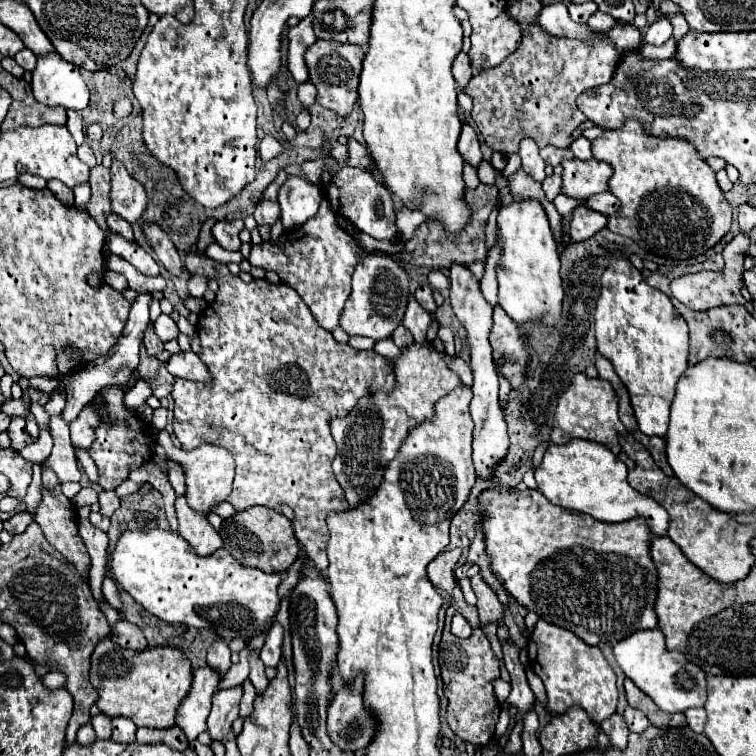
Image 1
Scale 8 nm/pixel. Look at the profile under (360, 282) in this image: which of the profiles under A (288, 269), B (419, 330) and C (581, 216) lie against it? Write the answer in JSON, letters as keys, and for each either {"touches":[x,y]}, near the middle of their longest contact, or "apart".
{"A":{"touches":[350,282]},"B":{"touches":[406,309]},"C":"apart"}

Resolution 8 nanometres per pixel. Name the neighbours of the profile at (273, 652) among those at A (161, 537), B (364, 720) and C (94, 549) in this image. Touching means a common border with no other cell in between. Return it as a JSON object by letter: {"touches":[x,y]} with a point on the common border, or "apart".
{"A":{"touches":[271,627]},"B":"apart","C":"apart"}

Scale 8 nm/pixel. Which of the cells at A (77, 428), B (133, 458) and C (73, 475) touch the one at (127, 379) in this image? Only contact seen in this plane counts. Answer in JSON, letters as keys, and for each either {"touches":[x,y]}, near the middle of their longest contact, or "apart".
{"A":{"touches":[79,412]},"B":{"touches":[110,385]},"C":{"touches":[63,420]}}

